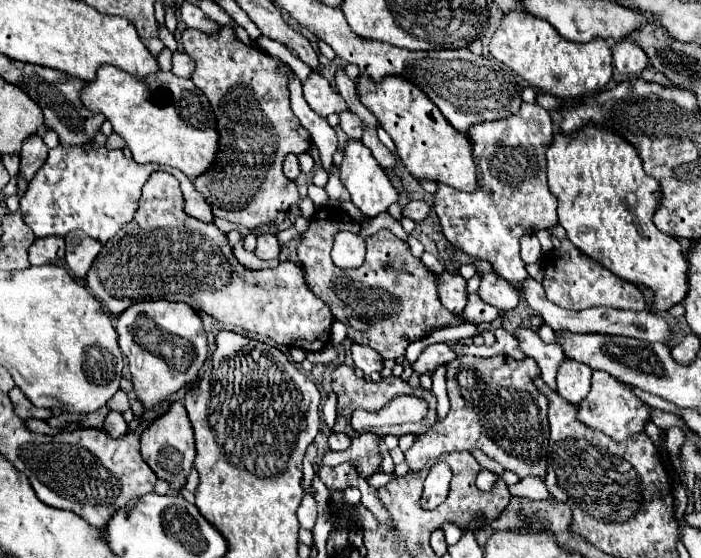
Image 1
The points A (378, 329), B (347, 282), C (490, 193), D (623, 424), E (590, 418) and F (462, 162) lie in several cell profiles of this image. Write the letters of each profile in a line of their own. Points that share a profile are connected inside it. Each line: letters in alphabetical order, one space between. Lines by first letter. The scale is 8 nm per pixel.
A B
C
D E
F

